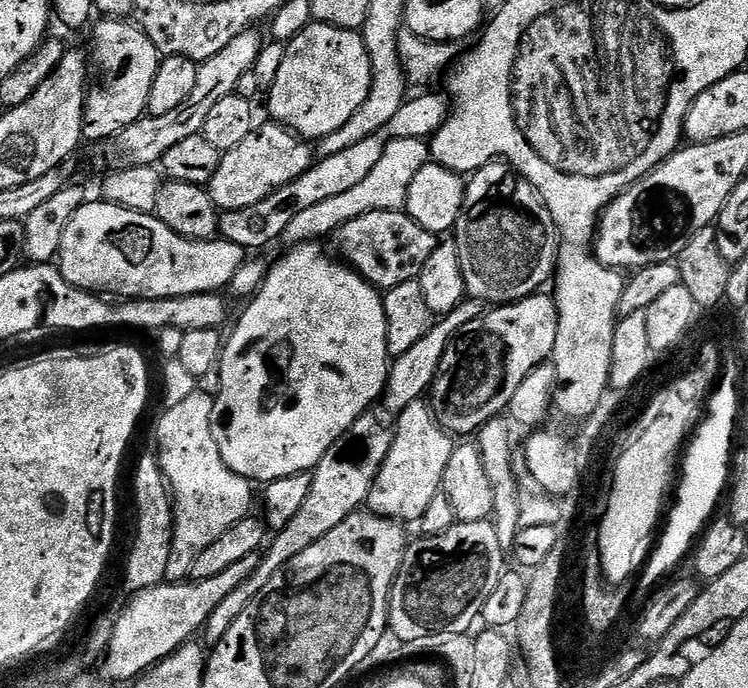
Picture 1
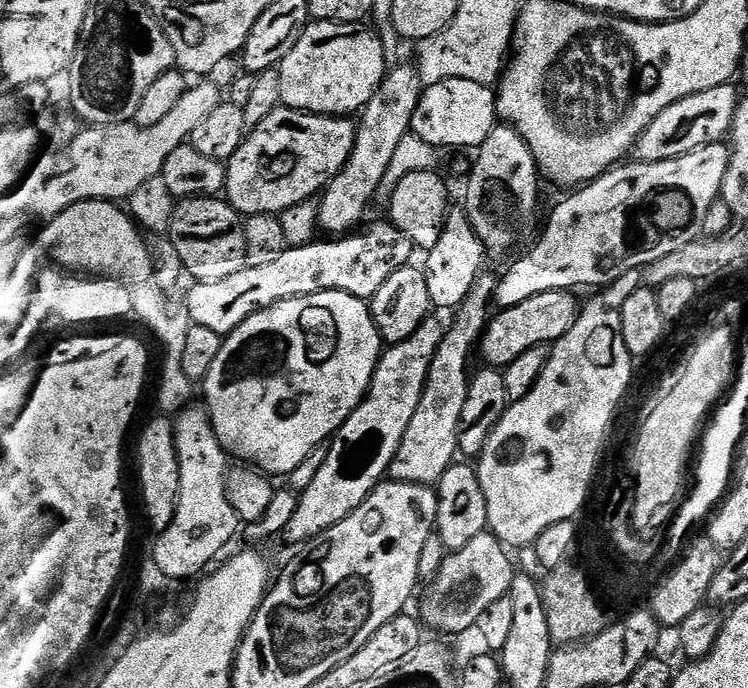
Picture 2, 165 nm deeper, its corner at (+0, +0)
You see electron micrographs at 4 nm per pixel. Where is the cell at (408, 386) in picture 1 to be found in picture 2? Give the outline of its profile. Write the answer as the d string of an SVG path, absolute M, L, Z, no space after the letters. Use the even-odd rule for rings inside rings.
M727 143L707 144L704 148L694 150L690 154L682 154L673 160L663 160L662 162L629 162L621 163L615 168L611 168L608 172L603 172L598 179L585 183L583 186L577 187L573 196L568 196L552 213L548 216L548 225L543 225L542 231L539 233L538 239L527 249L529 251L525 256L520 256L508 268L508 273L502 275L496 281L495 303L501 309L510 306L518 306L518 302L526 302L526 298L534 298L538 294L546 294L547 292L566 292L569 290L577 290L576 288L584 288L587 284L593 284L593 289L599 290L609 284L613 284L620 276L626 276L642 270L650 262L658 262L658 258L666 258L666 254L674 254L674 250L679 250L682 246L686 246L690 242L694 242L704 231L704 223L706 222L706 214L710 210L710 206L715 200L720 199L720 191L722 190L722 178L726 178L726 170L728 169L728 158L730 148Z

